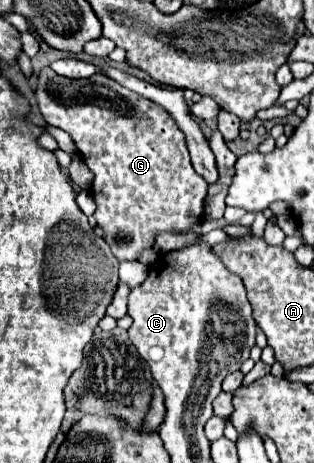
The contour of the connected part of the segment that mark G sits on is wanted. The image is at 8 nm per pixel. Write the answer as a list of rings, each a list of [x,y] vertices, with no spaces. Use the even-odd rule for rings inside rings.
[[[42,68],[40,74],[38,74],[38,80],[36,80],[36,102],[38,102],[38,108],[44,116],[44,120],[56,128],[62,128],[64,132],[68,132],[76,144],[76,150],[80,152],[84,164],[92,170],[94,174],[94,182],[90,186],[90,190],[94,188],[94,202],[96,202],[96,212],[94,212],[94,220],[98,224],[98,228],[102,228],[104,232],[104,240],[106,244],[112,248],[112,254],[124,262],[124,260],[138,260],[142,250],[146,248],[152,248],[154,242],[156,242],[156,234],[158,232],[182,232],[182,230],[190,230],[196,222],[200,222],[202,214],[204,214],[204,198],[208,194],[208,184],[204,182],[204,178],[194,170],[192,162],[190,162],[190,156],[188,156],[188,148],[186,148],[186,140],[184,136],[176,136],[178,134],[178,128],[174,124],[174,120],[170,118],[170,114],[166,114],[166,110],[162,110],[158,104],[150,102],[148,98],[120,86],[118,82],[114,82],[112,78],[104,76],[104,74],[94,74],[90,78],[84,78],[84,80],[70,80],[70,78],[62,78],[60,74],[54,74],[54,70],[50,68]]]

